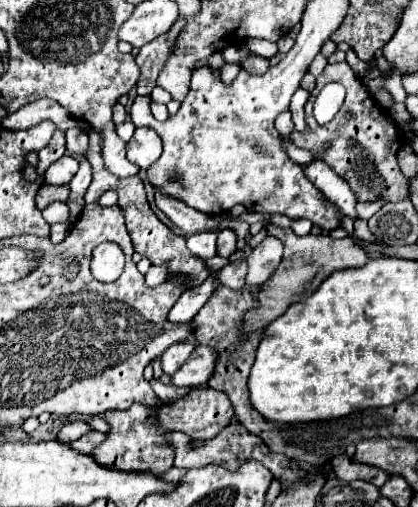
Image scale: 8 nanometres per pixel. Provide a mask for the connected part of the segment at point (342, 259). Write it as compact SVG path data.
M266 225L268 235L274 235L278 239L282 239L284 243L284 259L278 265L278 269L274 271L274 275L260 285L256 299L258 299L258 307L246 313L246 327L256 329L256 327L266 327L268 323L272 323L278 315L282 315L282 311L286 311L286 307L298 299L306 299L310 297L320 283L330 277L336 269L348 269L348 267L362 267L366 261L370 261L368 253L354 245L350 237L346 239L334 239L330 235L296 235L290 227L288 229L280 229L274 225Z

